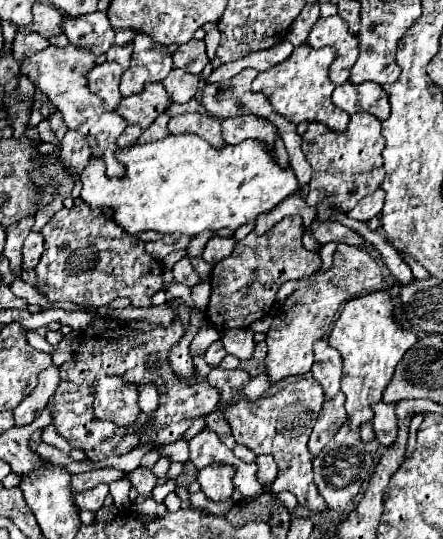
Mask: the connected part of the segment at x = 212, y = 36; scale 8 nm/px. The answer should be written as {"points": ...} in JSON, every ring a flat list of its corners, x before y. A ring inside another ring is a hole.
{"points":[[213,29,213,31,209,31,209,33,207,33,205,43,207,43,207,55,209,55,209,59,215,59,215,51,217,51,219,39,221,39,221,35,219,35,219,31,217,31,217,29]]}

